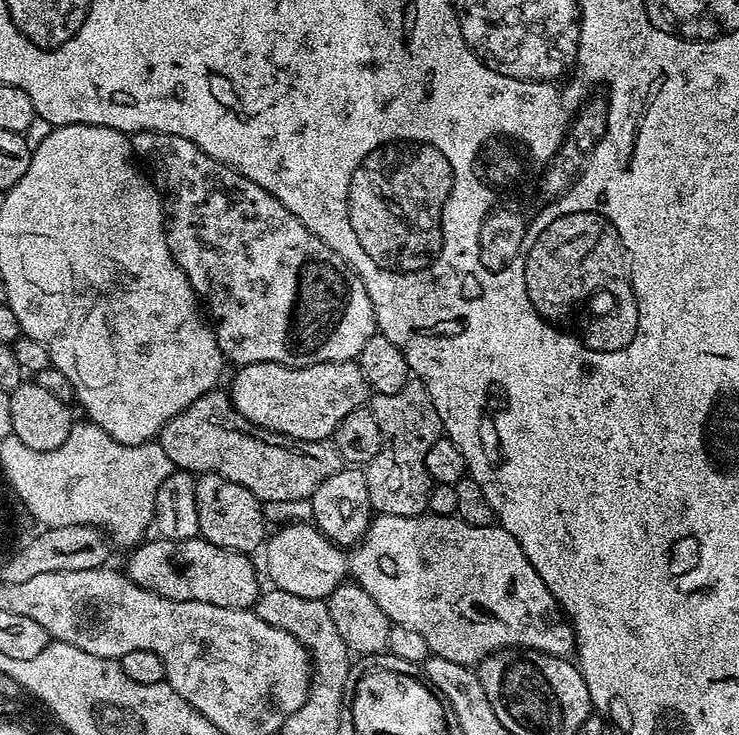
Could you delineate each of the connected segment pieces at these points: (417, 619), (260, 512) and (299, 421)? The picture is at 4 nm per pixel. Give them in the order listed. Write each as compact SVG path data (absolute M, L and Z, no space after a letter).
M431 514L423 516L377 515L372 523L368 525L366 535L355 546L345 550L341 545L333 544L332 541L323 536L315 523L307 523L288 524L285 528L280 528L276 533L272 532L267 537L266 547L263 549L263 552L265 551L264 564L268 567L269 578L272 579L269 581L275 587L282 590L290 590L290 594L298 594L298 598L318 598L322 600L328 597L339 584L345 583L351 578L355 583L362 586L362 590L366 590L366 594L370 594L370 598L374 598L374 602L378 602L378 606L382 606L382 610L393 624L414 626L414 630L418 630L418 634L422 634L422 638L426 638L426 646L429 653L442 658L450 658L450 662L463 664L468 658L464 656L483 658L489 656L491 652L496 652L499 648L529 648L530 650L545 652L551 656L563 656L565 658L573 655L576 647L576 635L572 629L571 620L561 610L560 603L554 598L554 594L550 594L546 582L542 582L538 570L530 568L530 558L526 558L522 546L502 527L474 526L473 524L467 524L467 522L456 516L433 516Z
M202 472L196 476L196 505L198 506L198 526L200 536L224 549L235 552L255 553L265 543L267 530L264 530L265 505L246 486L230 482L217 472Z
M350 360L307 364L305 368L258 362L237 367L235 371L230 395L238 414L295 440L329 439L338 422L342 422L350 410L361 407L370 396L359 363Z

